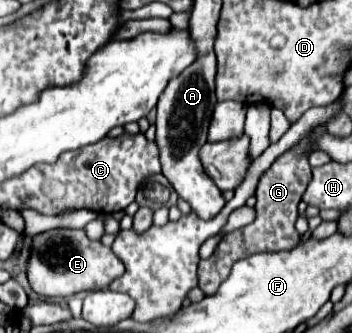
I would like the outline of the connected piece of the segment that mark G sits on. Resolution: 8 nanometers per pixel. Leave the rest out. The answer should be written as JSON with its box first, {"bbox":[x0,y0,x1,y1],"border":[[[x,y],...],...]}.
{"bbox":[198,127,326,295],"border":[[[318,127],[316,131],[312,131],[306,139],[302,139],[302,143],[298,143],[296,147],[292,147],[290,151],[286,151],[282,157],[278,157],[272,167],[260,177],[258,187],[256,187],[256,221],[236,229],[228,235],[224,235],[214,251],[214,255],[206,261],[200,261],[198,267],[198,279],[200,279],[200,289],[206,295],[212,295],[218,291],[220,283],[226,281],[226,277],[230,275],[230,269],[236,261],[254,255],[254,253],[264,253],[264,251],[282,251],[282,249],[292,249],[300,243],[302,235],[296,231],[294,223],[298,219],[298,203],[302,199],[302,193],[306,191],[306,185],[312,179],[312,171],[308,165],[308,157],[304,155],[304,147],[308,145],[308,141],[312,141],[316,135],[320,135],[326,127]]]}

